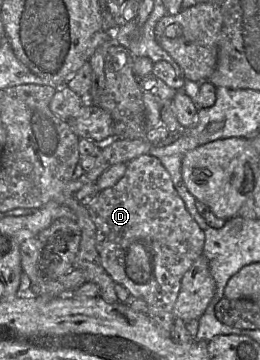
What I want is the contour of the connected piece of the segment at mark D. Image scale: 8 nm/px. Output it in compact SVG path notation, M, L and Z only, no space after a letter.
M140 155L127 163L125 174L114 186L98 192L87 209L96 228L96 250L102 267L130 295L146 302L148 317L164 337L172 338L173 307L181 280L193 262L203 255L204 233L187 211L169 173L156 157Z

